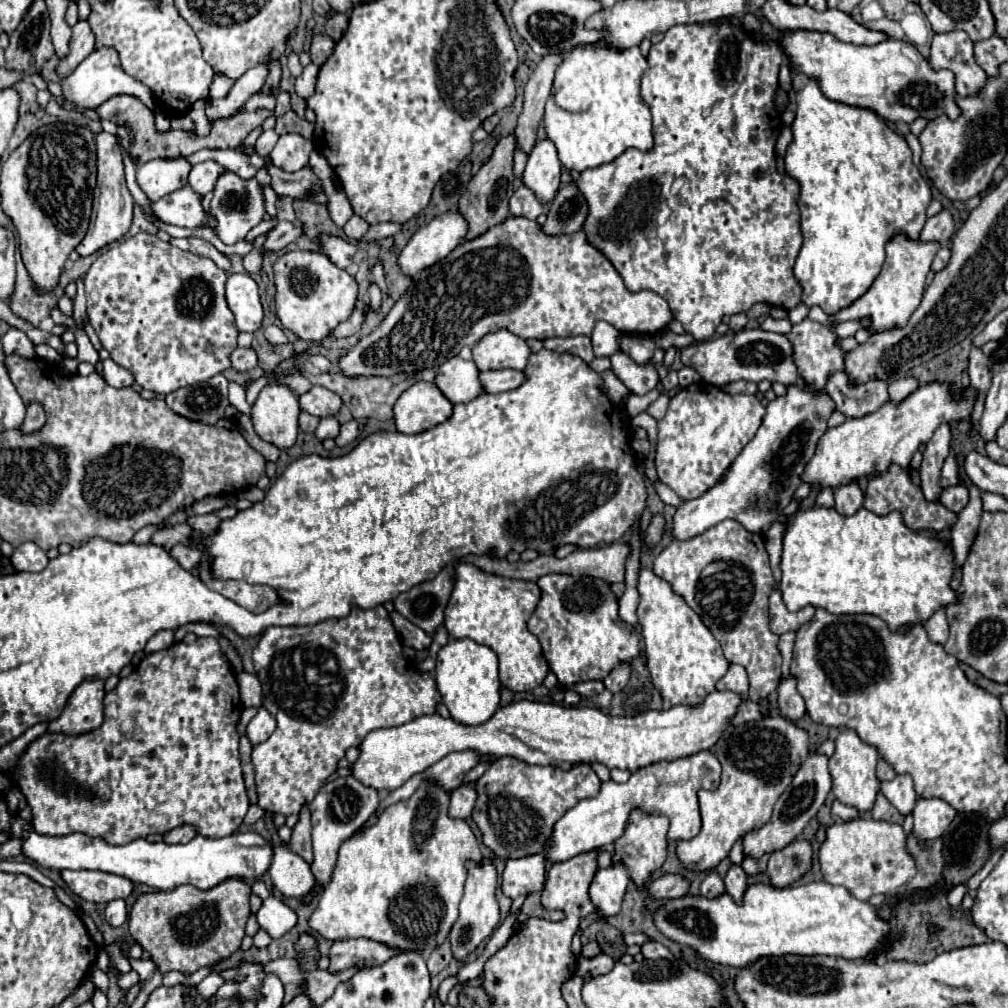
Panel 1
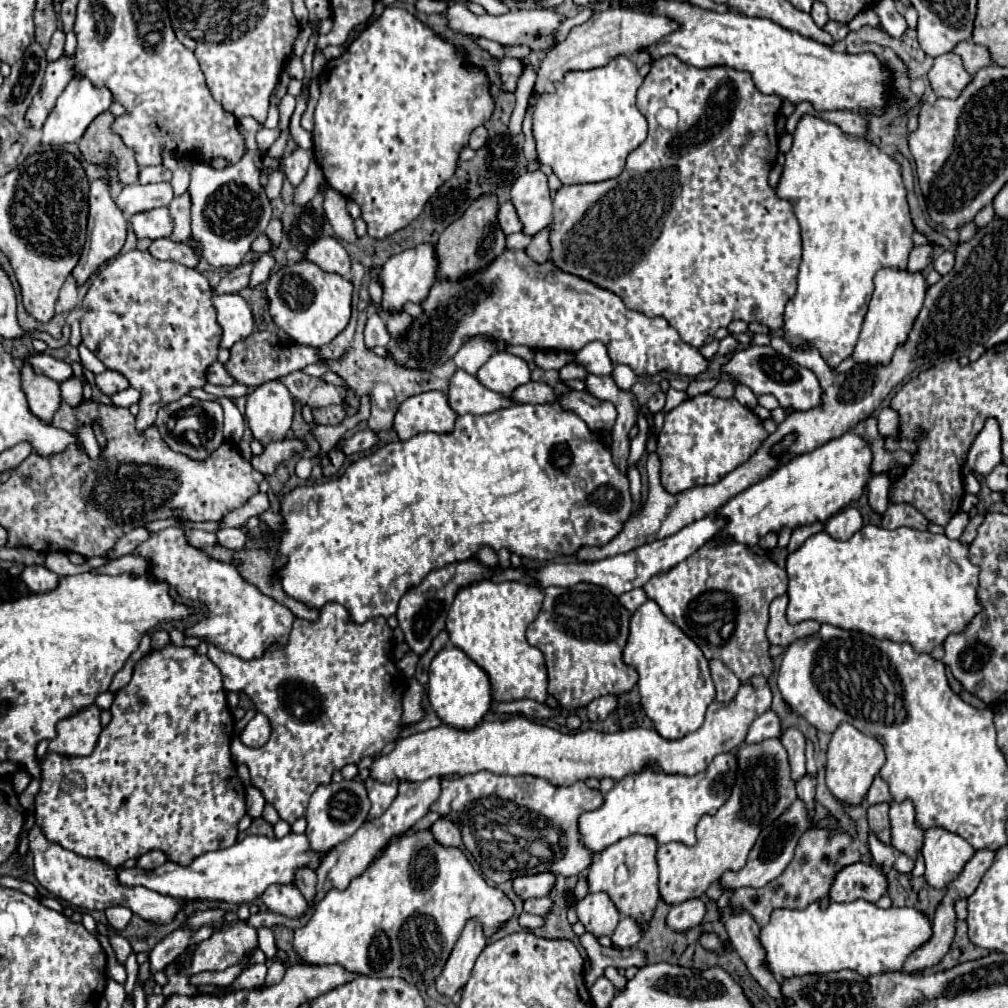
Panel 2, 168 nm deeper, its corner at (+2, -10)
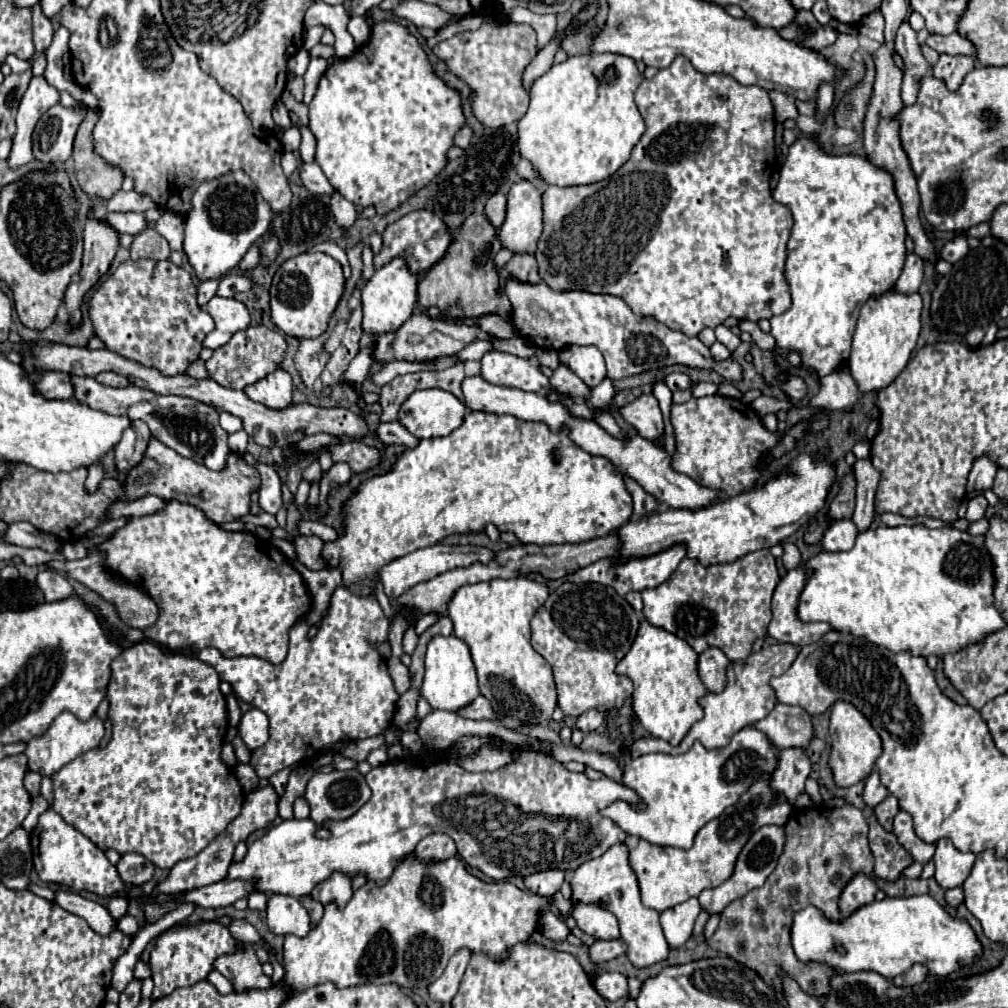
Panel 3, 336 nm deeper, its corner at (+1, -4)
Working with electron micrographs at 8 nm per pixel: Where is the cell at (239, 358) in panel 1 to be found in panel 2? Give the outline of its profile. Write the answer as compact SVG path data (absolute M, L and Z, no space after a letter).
M221 362L211 364L211 366L207 368L205 376L207 376L207 382L209 382L209 384L235 384L233 378L229 378L229 374L225 374L225 368L223 368Z

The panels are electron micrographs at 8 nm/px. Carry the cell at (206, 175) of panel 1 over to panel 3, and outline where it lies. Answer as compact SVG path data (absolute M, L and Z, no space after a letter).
M164 212L156 222L156 230L170 242L172 250L182 250L184 228L186 228L186 224L184 224L182 216L174 216L170 212Z

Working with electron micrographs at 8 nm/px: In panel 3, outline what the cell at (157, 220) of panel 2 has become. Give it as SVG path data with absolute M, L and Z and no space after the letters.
M108 212L104 220L120 234L134 234L134 236L144 228L154 226L154 222L146 222L142 212Z

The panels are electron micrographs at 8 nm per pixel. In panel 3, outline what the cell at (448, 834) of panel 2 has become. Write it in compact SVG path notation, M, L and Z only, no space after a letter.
M434 832L418 842L414 854L422 860L444 860L456 854L456 844L454 840L450 840L450 836L442 832Z

